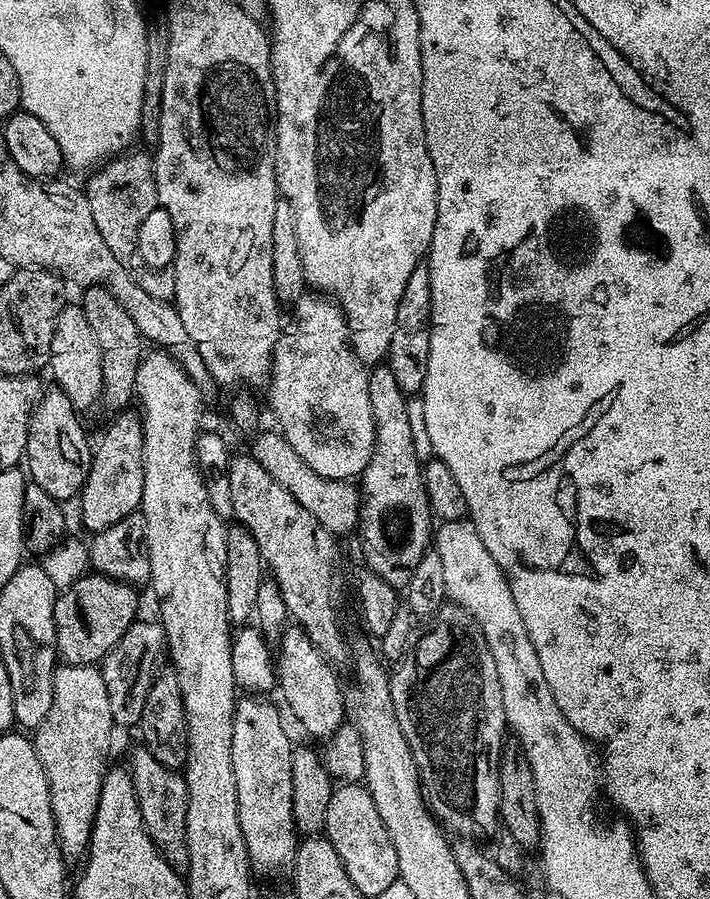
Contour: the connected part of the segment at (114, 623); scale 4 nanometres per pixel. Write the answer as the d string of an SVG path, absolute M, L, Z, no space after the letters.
M85 574L79 580L76 580L69 588L63 589L57 595L56 605L54 606L54 626L56 627L56 650L59 659L65 664L91 664L93 666L99 665L104 659L104 655L110 651L111 648L122 638L122 634L126 634L126 630L130 630L130 626L136 623L138 613L136 611L140 608L140 600L136 597L137 589L131 584L123 584L120 580L111 580L108 576L101 576L99 574Z

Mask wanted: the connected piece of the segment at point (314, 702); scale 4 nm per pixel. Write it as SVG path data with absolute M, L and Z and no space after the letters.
M288 626L278 643L276 679L278 692L284 695L283 707L292 711L292 716L312 736L333 736L346 722L346 692L340 689L340 680L331 668L329 657L310 642L308 635L299 626Z

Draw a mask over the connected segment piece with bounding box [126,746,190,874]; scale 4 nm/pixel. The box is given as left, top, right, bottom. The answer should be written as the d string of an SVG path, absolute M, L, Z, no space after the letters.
M137 746L128 756L126 771L134 782L134 794L138 798L138 810L142 810L144 829L150 834L158 850L170 862L174 871L184 874L188 871L190 854L186 842L186 810L188 809L188 791L183 775L171 768L162 766L154 754L143 746Z

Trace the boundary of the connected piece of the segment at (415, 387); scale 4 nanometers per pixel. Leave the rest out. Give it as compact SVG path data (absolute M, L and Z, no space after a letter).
M420 263L406 282L402 299L398 302L398 313L391 334L387 361L399 388L406 396L423 391L425 376L429 368L430 330L432 329L432 303L430 302L430 276L425 263Z

